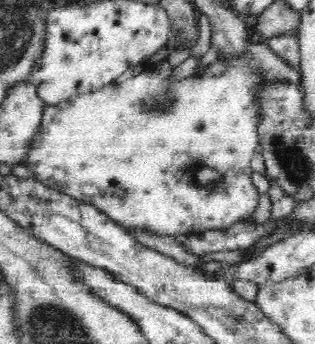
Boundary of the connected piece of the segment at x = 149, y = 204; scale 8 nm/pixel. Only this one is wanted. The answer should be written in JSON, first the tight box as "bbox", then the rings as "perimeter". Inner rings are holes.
{"bbox":[21,59,259,237],"perimeter":[[[164,59],[162,62],[152,64],[138,75],[127,79],[120,83],[111,82],[100,88],[93,89],[89,93],[75,95],[73,98],[57,104],[45,104],[43,107],[43,115],[41,115],[41,123],[37,133],[29,139],[29,147],[27,153],[23,157],[21,164],[27,167],[27,171],[31,173],[30,178],[36,182],[43,184],[49,190],[57,191],[67,195],[74,200],[87,202],[84,199],[86,192],[94,192],[103,195],[103,199],[109,199],[109,203],[105,205],[92,205],[93,209],[105,214],[111,222],[117,224],[121,230],[125,230],[127,234],[138,234],[139,232],[149,232],[153,236],[161,237],[177,237],[177,236],[197,236],[202,235],[206,231],[223,231],[237,221],[241,221],[245,215],[253,213],[258,204],[258,188],[253,182],[253,171],[251,170],[251,157],[255,147],[259,145],[259,136],[257,135],[257,122],[255,122],[256,102],[252,99],[251,87],[257,83],[259,76],[249,72],[249,64],[247,62],[237,62],[236,64],[227,64],[227,62],[217,62],[216,64],[205,67],[204,73],[186,78],[174,77],[175,68],[171,63]],[[203,167],[211,167],[211,171],[218,171],[223,177],[222,183],[208,189],[200,187],[196,181],[195,175],[199,175],[199,171],[203,171]]]}

